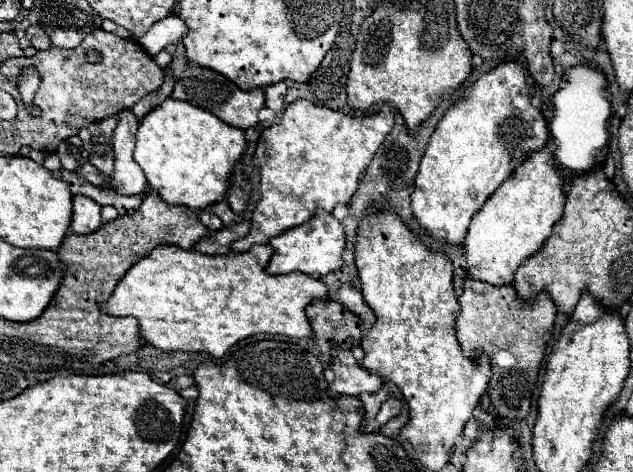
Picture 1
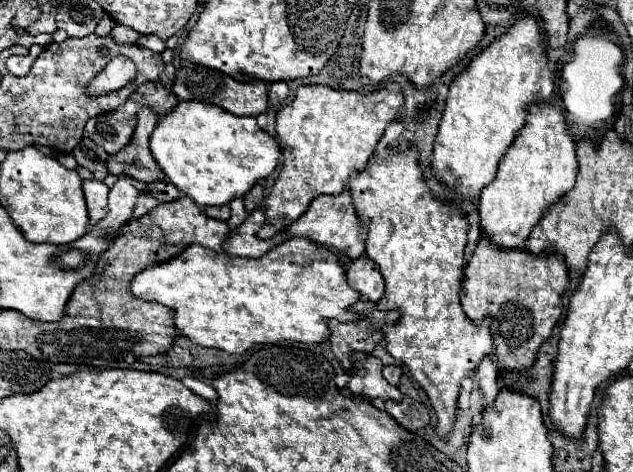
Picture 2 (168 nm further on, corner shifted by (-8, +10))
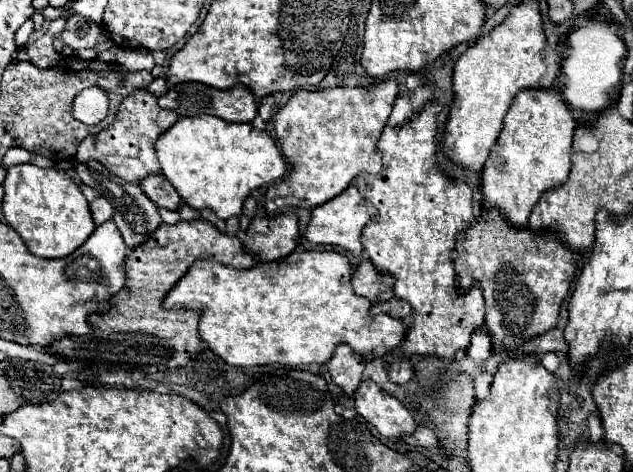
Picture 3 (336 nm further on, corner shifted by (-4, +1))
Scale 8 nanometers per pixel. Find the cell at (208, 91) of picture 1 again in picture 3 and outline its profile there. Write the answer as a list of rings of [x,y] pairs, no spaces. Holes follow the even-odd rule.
[[[185,82],[179,86],[173,86],[167,90],[165,96],[159,98],[159,106],[161,108],[171,108],[177,110],[179,116],[197,116],[197,114],[211,114],[217,118],[223,118],[227,122],[253,122],[253,118],[257,116],[257,104],[255,104],[255,96],[251,94],[251,90],[247,90],[245,86],[237,84],[229,90],[217,90],[205,84],[197,84],[197,82]]]

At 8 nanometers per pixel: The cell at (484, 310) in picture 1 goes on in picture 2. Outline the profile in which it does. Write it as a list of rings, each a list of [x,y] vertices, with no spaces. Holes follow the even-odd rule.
[[[479,239],[477,249],[465,263],[463,275],[463,291],[461,291],[461,305],[465,315],[479,325],[485,317],[493,319],[491,333],[495,337],[495,357],[503,371],[527,371],[537,359],[539,347],[549,339],[555,323],[563,313],[563,293],[569,287],[569,273],[561,255],[541,255],[535,257],[527,249],[513,249],[513,251],[499,251],[491,249],[487,239]]]

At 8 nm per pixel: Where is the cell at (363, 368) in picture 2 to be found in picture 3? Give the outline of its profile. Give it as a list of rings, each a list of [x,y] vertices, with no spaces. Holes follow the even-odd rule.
[[[369,380],[361,382],[355,392],[355,408],[371,426],[375,426],[381,436],[393,442],[413,434],[417,428],[417,422],[409,410],[397,398],[385,394],[379,390],[379,386],[375,386],[375,382]]]

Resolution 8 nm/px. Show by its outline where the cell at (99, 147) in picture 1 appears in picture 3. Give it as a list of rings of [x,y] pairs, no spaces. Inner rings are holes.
[[[135,90],[119,106],[117,120],[107,130],[99,132],[95,136],[87,136],[79,144],[75,158],[77,158],[77,162],[97,160],[111,174],[115,174],[131,184],[137,184],[151,174],[161,174],[161,166],[159,166],[157,152],[155,152],[155,142],[177,120],[179,120],[179,114],[175,110],[161,108],[153,94],[149,94],[147,90]]]

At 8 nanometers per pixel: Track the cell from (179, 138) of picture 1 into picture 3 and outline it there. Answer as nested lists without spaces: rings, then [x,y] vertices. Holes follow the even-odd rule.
[[[217,116],[181,118],[167,130],[167,134],[163,134],[163,138],[157,140],[155,150],[159,156],[163,176],[179,192],[179,196],[185,200],[185,204],[195,210],[211,208],[221,220],[239,216],[243,210],[243,202],[253,188],[275,182],[277,178],[281,178],[287,172],[287,162],[285,162],[281,150],[275,146],[275,140],[267,132],[255,130],[253,124],[231,124]]]

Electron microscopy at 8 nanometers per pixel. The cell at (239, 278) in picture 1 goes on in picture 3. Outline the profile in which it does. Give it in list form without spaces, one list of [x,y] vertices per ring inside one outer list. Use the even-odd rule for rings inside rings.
[[[293,252],[287,258],[275,260],[275,262],[261,262],[255,268],[249,270],[237,270],[225,264],[219,264],[215,260],[195,260],[193,266],[187,270],[187,274],[175,284],[175,288],[167,294],[165,298],[165,308],[193,308],[193,310],[201,310],[201,322],[199,322],[199,334],[203,338],[203,342],[215,352],[219,354],[227,364],[231,366],[265,366],[265,364],[281,364],[281,366],[305,366],[305,364],[325,364],[331,360],[335,346],[337,344],[349,344],[357,354],[361,354],[367,362],[385,356],[387,352],[391,352],[393,348],[397,348],[403,338],[405,338],[405,322],[401,318],[393,318],[389,314],[377,314],[377,316],[369,316],[369,308],[371,302],[363,296],[357,296],[351,288],[351,276],[353,276],[353,266],[349,262],[347,256],[339,254],[339,252]]]

